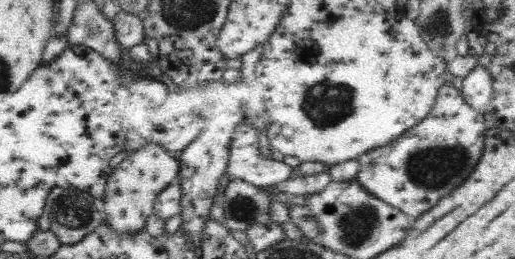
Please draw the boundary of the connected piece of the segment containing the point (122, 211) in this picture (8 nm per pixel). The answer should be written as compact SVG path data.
M136 139L131 148L113 163L113 170L105 182L102 208L104 220L117 234L135 234L144 231L148 216L154 215L157 195L178 180L178 155L170 153L157 143Z

